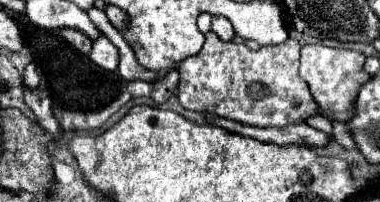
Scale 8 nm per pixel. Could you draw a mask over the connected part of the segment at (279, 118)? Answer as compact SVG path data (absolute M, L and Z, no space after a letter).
M215 33L205 37L203 49L179 63L179 101L185 109L217 113L219 117L253 127L285 127L317 113L317 103L297 73L299 41L287 39L285 43L253 51L245 43L223 43Z

